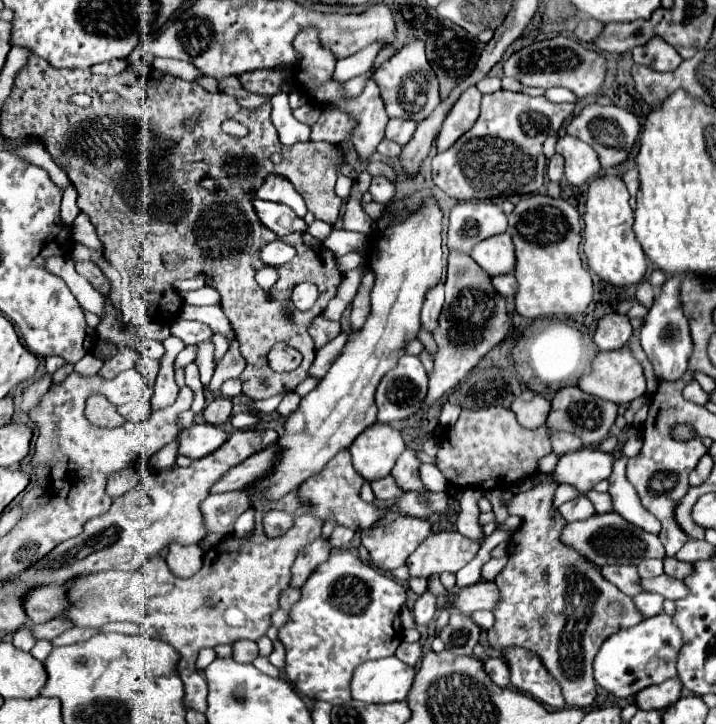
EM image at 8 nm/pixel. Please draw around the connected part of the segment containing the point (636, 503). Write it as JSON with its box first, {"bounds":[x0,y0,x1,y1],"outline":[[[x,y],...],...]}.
{"bounds":[609,459,661,535],"outline":[[[619,459],[609,477],[609,485],[611,485],[609,493],[613,497],[613,507],[619,515],[623,515],[633,525],[657,535],[661,525],[659,525],[657,517],[641,505],[635,487],[625,479],[625,463],[627,463],[627,459]]]}

